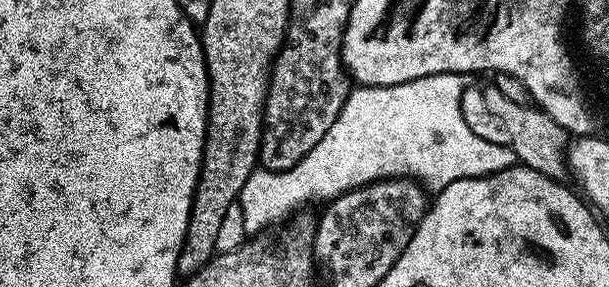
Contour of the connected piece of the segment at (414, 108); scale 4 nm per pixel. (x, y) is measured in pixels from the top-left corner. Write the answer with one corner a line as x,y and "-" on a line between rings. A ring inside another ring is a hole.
451,73
428,75
386,87
354,86
335,125
331,125
323,141
319,141
319,145
315,145
299,165
286,171
258,169
247,177
236,201
243,209
246,236
254,237
284,224
312,199
332,201
344,191
352,191
354,187
362,187
376,179
416,179
426,192
436,193
456,179
478,179
480,175
494,175
514,166
518,157
510,147
483,141
483,137
475,137
475,133
467,129
467,121
463,121
461,112
461,94
466,86
462,76

